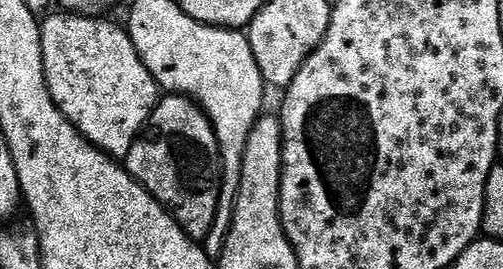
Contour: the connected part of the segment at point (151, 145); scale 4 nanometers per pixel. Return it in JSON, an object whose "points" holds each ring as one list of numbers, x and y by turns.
{"points":[[166,94,152,110,140,136,124,159,126,171,166,207,193,240,205,241,216,222,223,177,222,154,209,118,191,97]]}

